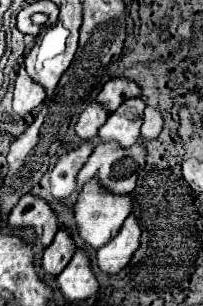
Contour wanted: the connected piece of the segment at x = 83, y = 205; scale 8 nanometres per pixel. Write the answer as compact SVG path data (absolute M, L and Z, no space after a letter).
M96 179L84 183L82 187L84 191L80 191L78 201L74 205L74 213L76 213L76 223L78 223L78 231L80 237L92 247L92 249L100 249L104 243L108 243L112 237L116 237L116 233L120 231L124 219L128 217L130 209L132 209L132 199L130 195L116 195L104 187L100 187L100 183Z

